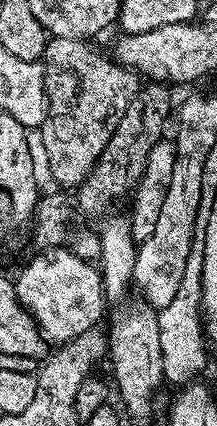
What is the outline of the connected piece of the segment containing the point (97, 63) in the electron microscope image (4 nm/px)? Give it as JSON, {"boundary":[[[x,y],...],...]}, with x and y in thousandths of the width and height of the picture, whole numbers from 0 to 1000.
{"boundary":[[[230,89],[203,138],[212,277],[184,298],[230,408],[286,437],[350,441],[461,376],[535,291],[631,225],[645,183],[590,155],[465,127],[369,89]]]}

